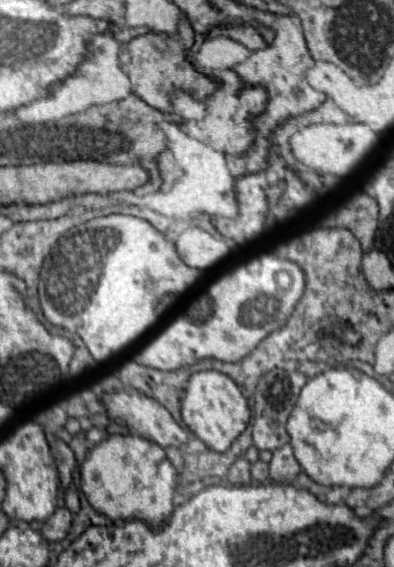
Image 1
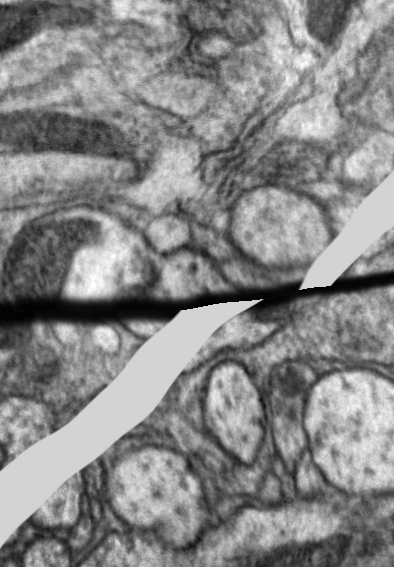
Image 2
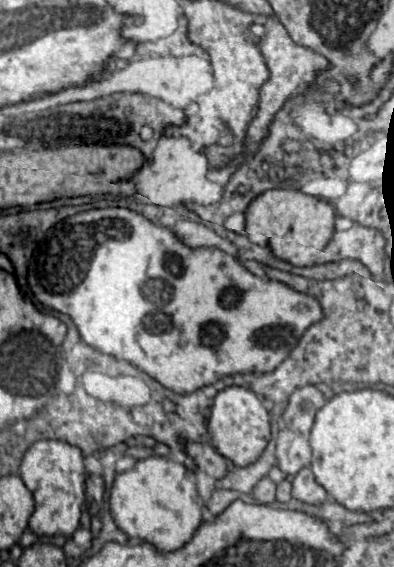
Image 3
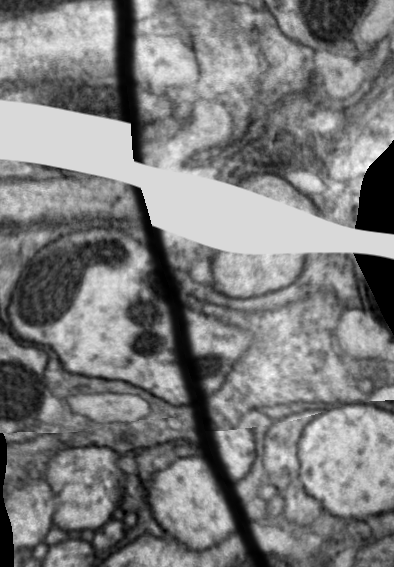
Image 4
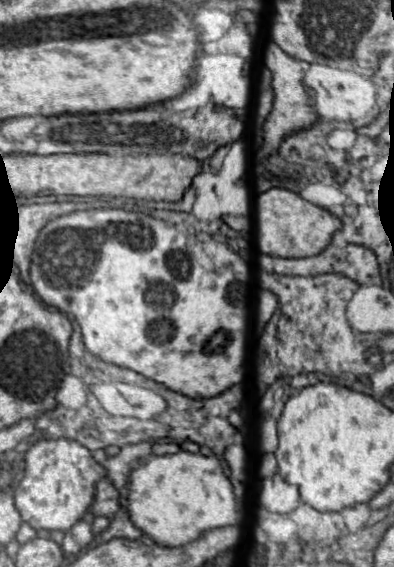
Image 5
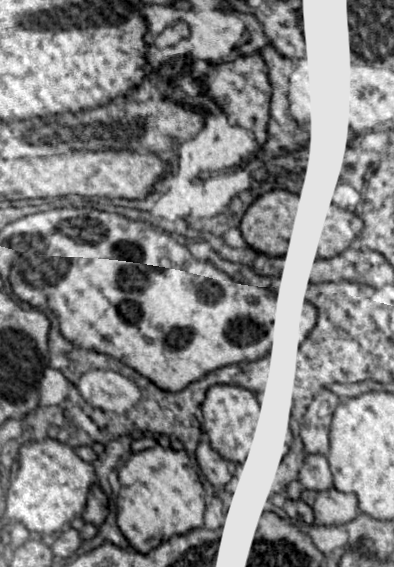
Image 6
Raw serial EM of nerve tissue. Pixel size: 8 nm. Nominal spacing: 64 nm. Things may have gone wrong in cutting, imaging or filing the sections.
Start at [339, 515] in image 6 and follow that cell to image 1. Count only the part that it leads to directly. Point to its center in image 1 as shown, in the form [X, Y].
[284, 468]

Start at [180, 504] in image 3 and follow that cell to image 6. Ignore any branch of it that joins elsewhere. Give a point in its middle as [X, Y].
[163, 496]

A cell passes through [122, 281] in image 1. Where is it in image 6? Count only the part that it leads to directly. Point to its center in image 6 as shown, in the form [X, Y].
[127, 288]

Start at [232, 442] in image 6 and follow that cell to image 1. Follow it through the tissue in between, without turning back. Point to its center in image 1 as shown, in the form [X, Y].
[217, 411]

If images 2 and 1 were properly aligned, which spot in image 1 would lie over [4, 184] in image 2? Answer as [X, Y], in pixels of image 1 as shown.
[37, 197]

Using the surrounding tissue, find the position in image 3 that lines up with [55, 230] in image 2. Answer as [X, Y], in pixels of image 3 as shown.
[85, 225]

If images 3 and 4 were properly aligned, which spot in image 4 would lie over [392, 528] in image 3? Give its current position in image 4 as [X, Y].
[384, 532]

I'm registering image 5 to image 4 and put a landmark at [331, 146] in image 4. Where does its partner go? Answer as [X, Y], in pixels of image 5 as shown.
[345, 157]

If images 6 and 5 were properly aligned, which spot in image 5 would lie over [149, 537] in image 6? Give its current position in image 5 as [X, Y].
[170, 532]

